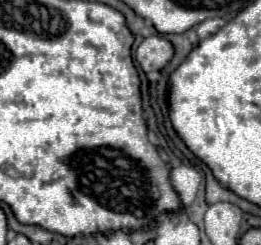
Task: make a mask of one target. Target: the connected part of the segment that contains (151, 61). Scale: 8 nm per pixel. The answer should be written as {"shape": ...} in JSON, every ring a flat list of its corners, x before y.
{"shape":[[146,37,138,49,136,49,136,59,140,63,142,69,148,71,156,71,162,69,174,55,174,47,170,41,162,39,162,37]]}

